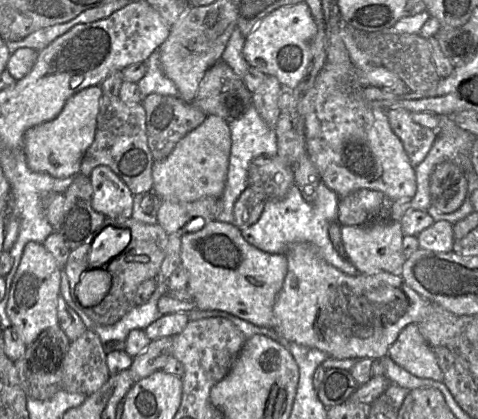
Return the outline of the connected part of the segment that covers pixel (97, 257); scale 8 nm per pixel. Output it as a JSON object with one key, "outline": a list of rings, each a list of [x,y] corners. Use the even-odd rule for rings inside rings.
{"outline":[[[107,227],[94,240],[89,255],[89,270],[99,269],[118,255],[130,242],[131,234],[127,229]]]}

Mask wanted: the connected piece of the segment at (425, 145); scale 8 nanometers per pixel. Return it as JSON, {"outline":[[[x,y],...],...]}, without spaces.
{"outline":[[[389,109],[387,117],[392,131],[401,140],[411,164],[414,167],[421,164],[436,140],[436,131],[415,123],[407,109]]]}

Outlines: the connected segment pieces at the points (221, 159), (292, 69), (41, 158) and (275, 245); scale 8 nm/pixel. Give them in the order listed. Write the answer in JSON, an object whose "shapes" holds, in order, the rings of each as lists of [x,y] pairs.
{"shapes":[[[[207,115],[201,125],[190,131],[175,146],[169,156],[153,163],[153,192],[160,201],[194,202],[204,197],[223,195],[231,151],[231,135],[227,121],[217,115]]],[[[304,1],[283,6],[262,18],[248,34],[242,48],[243,57],[250,67],[276,77],[283,88],[292,91],[306,74],[316,33],[317,22]]],[[[98,85],[84,88],[66,101],[55,119],[25,132],[22,150],[32,171],[47,173],[56,178],[75,177],[79,174],[83,156],[94,140],[102,95]]],[[[321,181],[317,187],[316,200],[306,202],[299,189],[292,185],[283,199],[267,199],[259,220],[252,226],[242,229],[241,234],[250,245],[270,254],[285,254],[288,246],[294,243],[310,243],[330,265],[349,276],[357,276],[360,274],[358,269],[336,250],[329,237],[329,226],[337,221],[339,198]]]]}

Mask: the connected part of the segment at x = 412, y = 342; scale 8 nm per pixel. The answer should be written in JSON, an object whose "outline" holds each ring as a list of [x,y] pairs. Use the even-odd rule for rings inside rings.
{"outline":[[[410,324],[400,332],[389,348],[388,356],[415,377],[443,381],[434,350],[421,335],[417,324]]]}

